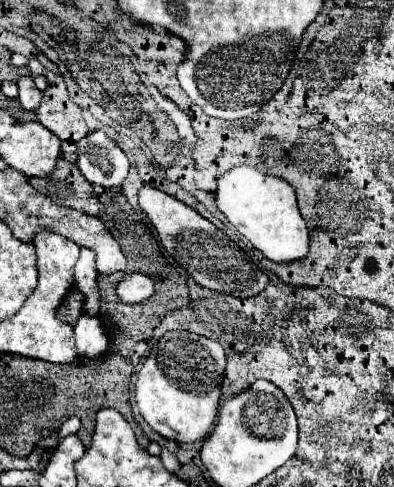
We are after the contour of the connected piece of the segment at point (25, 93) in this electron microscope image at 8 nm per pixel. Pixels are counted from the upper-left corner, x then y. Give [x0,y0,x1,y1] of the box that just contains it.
[17,75,41,111]

